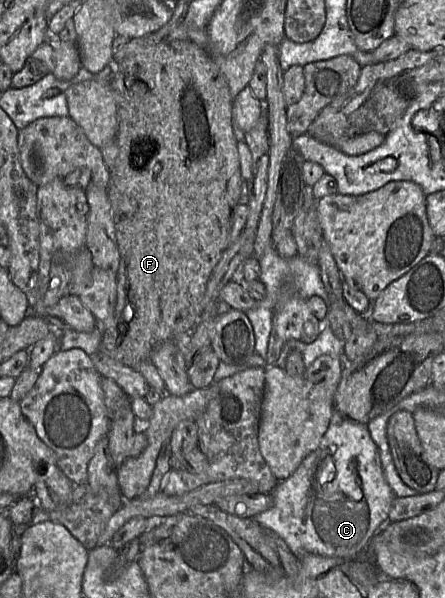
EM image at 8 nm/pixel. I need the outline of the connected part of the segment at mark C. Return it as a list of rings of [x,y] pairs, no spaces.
[[[334,410],[319,446],[270,493],[273,505],[253,517],[269,532],[281,537],[297,556],[315,554],[355,558],[388,519],[396,497],[387,483],[378,448],[367,424],[353,422]]]

